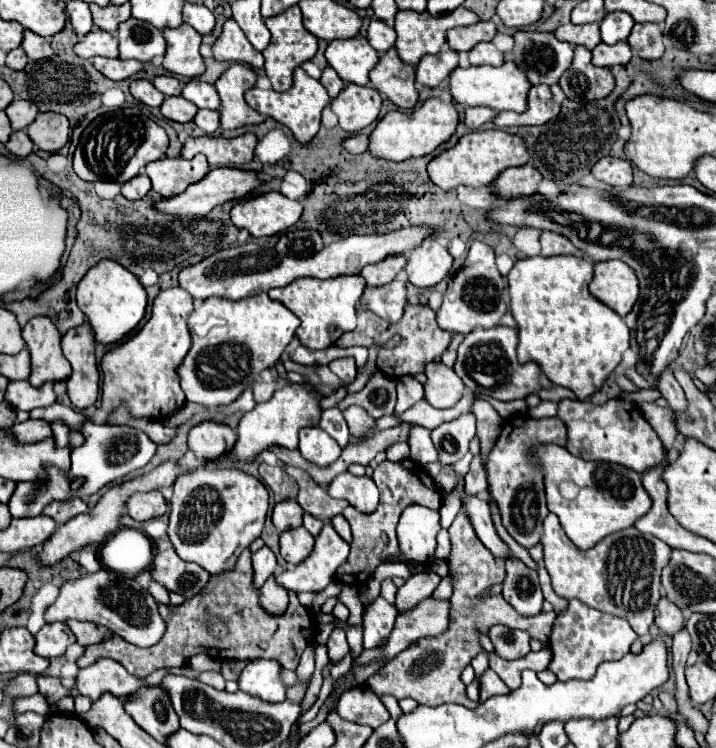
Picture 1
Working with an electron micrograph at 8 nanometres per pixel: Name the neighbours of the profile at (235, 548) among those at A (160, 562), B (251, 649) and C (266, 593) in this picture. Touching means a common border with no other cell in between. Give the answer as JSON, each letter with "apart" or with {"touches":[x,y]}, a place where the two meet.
{"A":{"touches":[191,562]},"B":{"touches":[233,568]},"C":"apart"}

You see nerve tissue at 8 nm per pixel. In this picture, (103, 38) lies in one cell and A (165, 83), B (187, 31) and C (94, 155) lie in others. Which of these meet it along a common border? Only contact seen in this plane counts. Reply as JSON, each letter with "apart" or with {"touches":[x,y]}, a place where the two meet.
{"A":"apart","B":"apart","C":"apart"}

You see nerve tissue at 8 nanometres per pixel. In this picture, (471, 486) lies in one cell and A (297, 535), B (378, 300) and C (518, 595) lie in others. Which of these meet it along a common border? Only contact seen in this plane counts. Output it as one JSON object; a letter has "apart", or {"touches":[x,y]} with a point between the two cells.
{"A":"apart","B":"apart","C":"apart"}

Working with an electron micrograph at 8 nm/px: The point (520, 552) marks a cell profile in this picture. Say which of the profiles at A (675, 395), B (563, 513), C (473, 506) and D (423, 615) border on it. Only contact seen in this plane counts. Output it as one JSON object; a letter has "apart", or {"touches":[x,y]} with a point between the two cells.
{"A":"apart","B":"apart","C":{"touches":[495,527]},"D":"apart"}

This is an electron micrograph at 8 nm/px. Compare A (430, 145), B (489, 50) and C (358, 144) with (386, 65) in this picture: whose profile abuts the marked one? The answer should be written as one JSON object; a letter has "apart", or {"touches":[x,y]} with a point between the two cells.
{"A":{"touches":[407,109]},"B":"apart","C":"apart"}

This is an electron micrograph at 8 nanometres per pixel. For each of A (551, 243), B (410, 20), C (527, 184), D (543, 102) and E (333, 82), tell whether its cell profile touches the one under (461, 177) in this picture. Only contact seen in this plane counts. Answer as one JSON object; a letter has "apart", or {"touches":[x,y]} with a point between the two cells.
{"A":"apart","B":"apart","C":{"touches":[505,170]},"D":{"touches":[502,129]},"E":"apart"}

